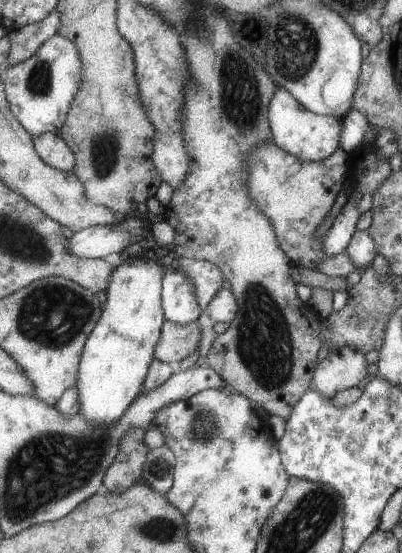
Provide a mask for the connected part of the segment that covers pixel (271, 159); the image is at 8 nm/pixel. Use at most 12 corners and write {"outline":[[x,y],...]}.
{"outline":[[269,142],[245,159],[249,197],[293,266],[327,259],[315,229],[345,150],[308,162]]}

